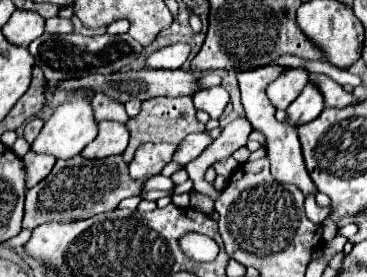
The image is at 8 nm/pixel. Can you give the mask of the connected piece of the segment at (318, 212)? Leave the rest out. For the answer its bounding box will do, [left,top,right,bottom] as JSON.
[306,195,330,225]

